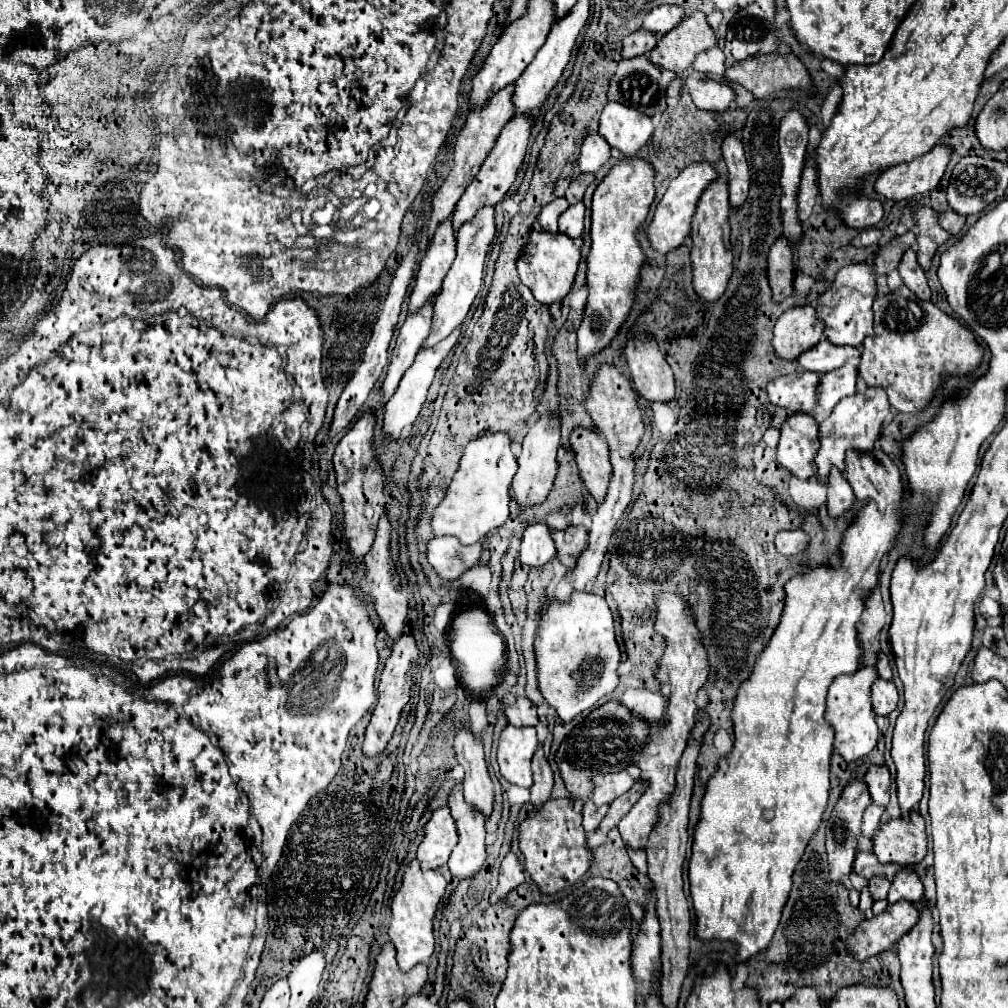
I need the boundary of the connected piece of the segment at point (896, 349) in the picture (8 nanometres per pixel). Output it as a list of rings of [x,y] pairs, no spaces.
[[[907,286],[873,302],[875,336],[863,340],[859,374],[867,386],[881,386],[897,412],[921,412],[931,402],[945,376],[967,376],[983,358],[975,336],[933,302],[919,300]]]

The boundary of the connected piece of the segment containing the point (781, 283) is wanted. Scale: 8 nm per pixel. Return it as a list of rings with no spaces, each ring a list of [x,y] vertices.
[[[781,236],[769,250],[767,258],[767,278],[769,286],[773,290],[773,300],[781,302],[791,296],[793,292],[793,252],[789,248],[789,242]]]

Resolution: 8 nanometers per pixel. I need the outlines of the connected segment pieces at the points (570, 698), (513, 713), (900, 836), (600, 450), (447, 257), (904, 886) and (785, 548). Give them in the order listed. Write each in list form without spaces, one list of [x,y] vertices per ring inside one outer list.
[[[579,592],[565,606],[551,604],[545,618],[539,620],[535,636],[537,680],[543,698],[555,708],[563,722],[571,722],[583,710],[589,710],[603,696],[611,694],[617,684],[617,666],[621,652],[615,640],[615,624],[605,598]]]
[[[525,696],[515,698],[515,702],[505,708],[505,716],[507,716],[507,722],[513,726],[537,726],[539,722],[537,706]]]
[[[911,810],[909,820],[893,818],[883,822],[873,832],[871,850],[881,864],[915,866],[927,852],[925,820],[917,810]]]
[[[575,428],[569,436],[569,448],[575,454],[579,476],[585,482],[589,494],[597,502],[603,502],[611,478],[611,462],[605,436],[589,428]]]
[[[449,220],[445,222],[445,226],[441,226],[441,230],[437,230],[437,234],[431,240],[431,246],[427,248],[427,254],[419,264],[415,286],[409,296],[407,314],[415,314],[425,302],[429,302],[433,296],[439,294],[443,278],[455,258],[455,244],[457,238],[453,234],[451,220]]]
[[[899,870],[891,882],[887,900],[893,904],[897,900],[909,900],[909,902],[919,902],[923,898],[923,884],[919,876],[913,870]]]
[[[801,528],[797,530],[781,530],[775,538],[775,546],[777,546],[777,552],[779,554],[785,554],[785,556],[793,556],[793,554],[799,554],[807,548],[809,544],[809,534],[803,532]]]

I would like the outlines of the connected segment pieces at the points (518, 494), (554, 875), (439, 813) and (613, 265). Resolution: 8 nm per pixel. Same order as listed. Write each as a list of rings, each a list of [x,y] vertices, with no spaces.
[[[541,416],[541,420],[529,430],[529,434],[523,440],[523,450],[521,450],[521,456],[517,458],[519,468],[517,468],[517,474],[513,476],[513,484],[511,484],[513,498],[521,510],[541,504],[553,488],[553,480],[557,474],[555,458],[557,458],[557,450],[561,446],[561,434],[557,430],[549,434],[549,426],[555,418],[559,418],[559,416]]]
[[[569,798],[547,800],[519,824],[519,850],[525,858],[525,870],[543,894],[557,894],[581,880],[593,860],[585,844],[587,838],[581,826],[581,814],[573,808]]]
[[[447,806],[435,808],[431,814],[431,820],[425,824],[423,842],[417,848],[417,860],[421,862],[421,870],[435,870],[435,868],[443,866],[455,844],[457,844],[457,830],[453,826],[453,816],[449,814],[449,808]]]
[[[625,158],[619,160],[609,174],[597,184],[593,194],[593,214],[591,214],[591,252],[587,256],[587,284],[589,298],[583,314],[583,324],[577,332],[579,338],[579,358],[603,350],[619,326],[625,322],[629,308],[635,298],[635,286],[639,282],[639,270],[645,262],[645,254],[635,238],[635,230],[645,222],[649,206],[655,196],[655,170],[643,158]]]

